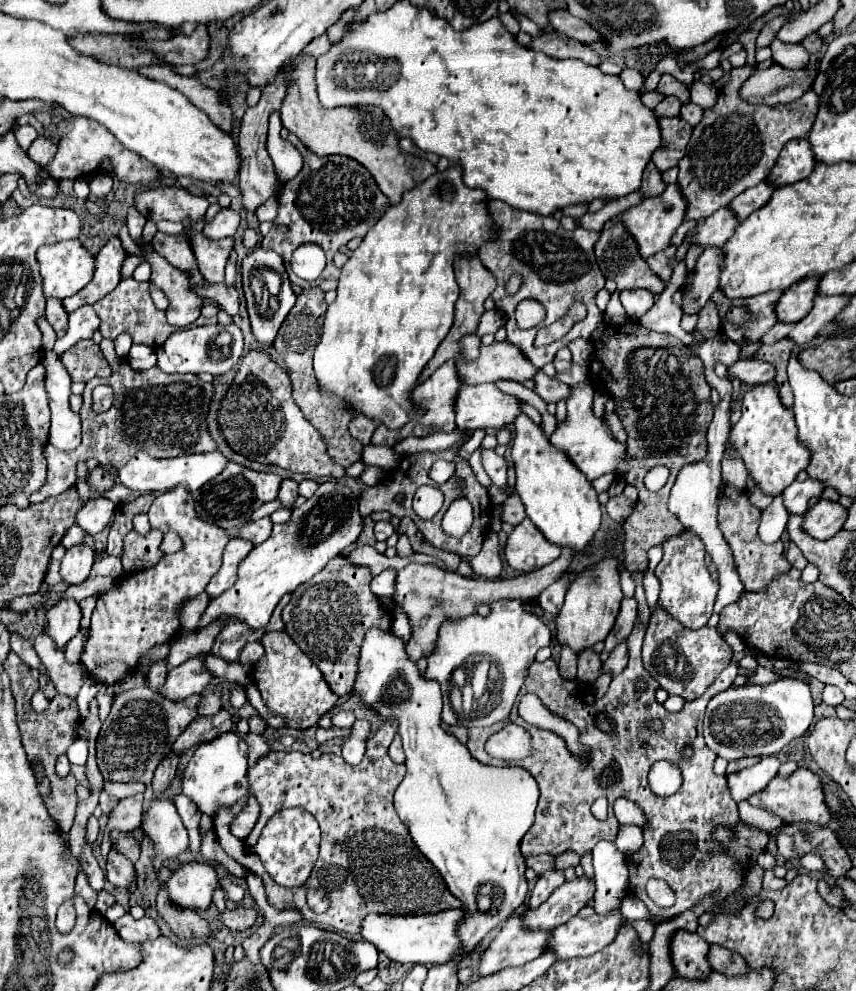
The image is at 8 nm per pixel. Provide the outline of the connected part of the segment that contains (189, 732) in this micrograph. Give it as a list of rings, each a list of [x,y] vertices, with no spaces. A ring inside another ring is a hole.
[[[219,710],[213,716],[195,716],[195,720],[185,728],[185,732],[177,738],[173,750],[185,752],[187,748],[213,740],[223,732],[235,732],[233,716],[227,710]]]

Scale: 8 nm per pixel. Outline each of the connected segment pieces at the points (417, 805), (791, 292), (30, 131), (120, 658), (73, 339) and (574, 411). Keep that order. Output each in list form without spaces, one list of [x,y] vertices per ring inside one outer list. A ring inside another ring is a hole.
[[[369,628],[357,666],[359,674],[351,696],[357,696],[381,720],[395,720],[397,734],[403,740],[407,774],[393,796],[395,812],[419,852],[439,870],[451,894],[461,900],[465,920],[459,926],[459,938],[463,940],[463,950],[471,952],[487,932],[505,922],[525,902],[527,866],[519,842],[533,824],[539,798],[537,782],[525,768],[497,768],[475,760],[465,744],[441,728],[439,684],[417,672],[417,662],[407,656],[403,638],[395,636],[393,630]],[[397,678],[409,686],[411,696],[405,702],[387,706],[387,688]],[[485,882],[501,886],[503,898],[491,902],[489,910],[479,910],[477,886]]]
[[[807,276],[783,292],[777,302],[777,316],[785,322],[799,322],[813,308],[819,276]]]
[[[25,124],[25,126],[17,126],[17,128],[13,130],[13,134],[15,134],[15,138],[17,138],[17,142],[19,142],[19,146],[21,146],[23,150],[27,150],[27,148],[31,146],[31,142],[37,138],[35,128],[29,126],[29,124]]]
[[[173,488],[155,498],[149,508],[151,528],[161,532],[177,532],[183,540],[183,550],[165,556],[155,566],[139,572],[129,572],[111,590],[97,598],[97,608],[91,618],[89,638],[81,652],[81,664],[99,682],[113,686],[135,670],[139,660],[157,644],[167,644],[181,628],[179,614],[185,600],[199,596],[211,576],[221,568],[221,556],[229,542],[223,528],[205,524],[193,506],[193,498],[185,488]]]
[[[85,304],[85,306],[77,308],[75,312],[69,314],[69,330],[67,330],[67,334],[65,334],[63,338],[59,338],[59,340],[55,342],[53,350],[55,350],[57,354],[69,350],[69,348],[71,348],[73,344],[77,344],[79,340],[91,338],[97,328],[99,328],[97,314],[95,314],[95,310],[93,310],[89,304]]]
[[[587,382],[573,386],[571,398],[567,400],[567,416],[565,420],[557,422],[557,428],[551,434],[551,444],[565,450],[589,480],[615,472],[627,460],[627,446],[611,436],[611,430],[603,416],[593,414],[593,388]]]

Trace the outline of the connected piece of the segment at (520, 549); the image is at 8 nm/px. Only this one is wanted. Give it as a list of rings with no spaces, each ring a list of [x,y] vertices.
[[[529,518],[515,526],[503,548],[505,562],[517,572],[539,570],[541,566],[559,558],[559,554],[561,548],[557,544],[551,544]]]

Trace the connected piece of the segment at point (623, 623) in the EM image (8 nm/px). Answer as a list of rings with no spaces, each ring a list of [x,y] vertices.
[[[623,598],[620,612],[615,620],[615,626],[613,626],[611,634],[605,638],[605,650],[601,652],[601,660],[607,660],[609,652],[631,634],[635,618],[637,618],[637,602],[635,602],[635,598]]]

